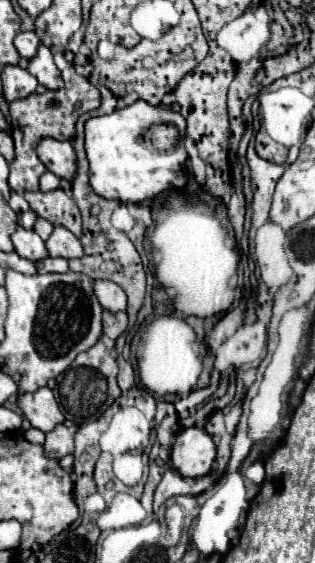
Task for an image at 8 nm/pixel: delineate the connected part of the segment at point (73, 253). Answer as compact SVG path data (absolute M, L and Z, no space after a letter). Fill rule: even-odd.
M57 226L53 230L53 234L49 236L49 240L45 244L47 244L51 258L73 260L73 258L83 256L83 246L81 246L79 238L75 238L67 228L61 228L61 226Z

